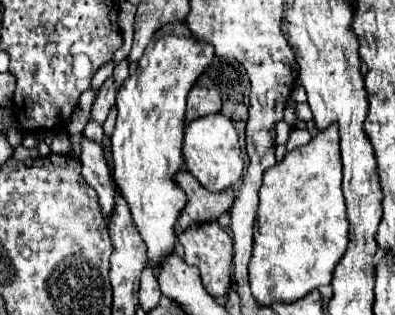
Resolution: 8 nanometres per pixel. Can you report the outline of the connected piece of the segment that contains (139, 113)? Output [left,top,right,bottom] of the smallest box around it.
[111,23,213,273]

